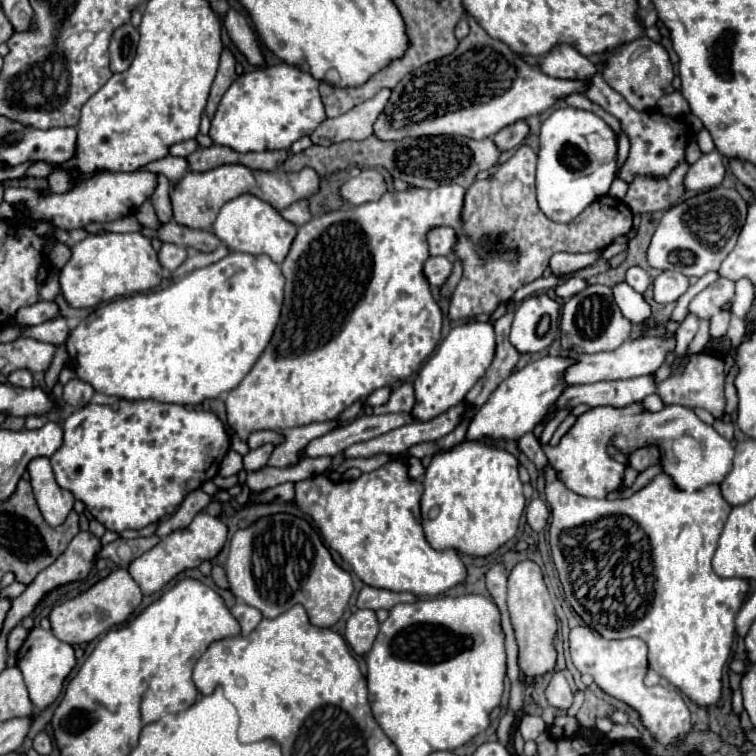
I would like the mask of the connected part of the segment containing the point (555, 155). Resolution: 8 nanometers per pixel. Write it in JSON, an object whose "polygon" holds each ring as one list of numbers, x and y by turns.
{"polygon":[[571,107,555,109,541,125,539,135,539,161,537,161,537,201,539,209,557,223,573,221,589,203,607,195,617,173,617,159,603,159,593,163,589,159,587,137,597,133,599,137,611,141,607,151,615,153,617,135,615,131,591,111,571,111]]}

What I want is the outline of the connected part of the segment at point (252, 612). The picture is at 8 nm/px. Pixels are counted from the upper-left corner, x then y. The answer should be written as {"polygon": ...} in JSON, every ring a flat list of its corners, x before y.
{"polygon":[[237,603,235,607,231,607,231,613,239,621,243,637,247,637,259,625,259,621,263,619,263,615,255,607,249,607,245,603]]}

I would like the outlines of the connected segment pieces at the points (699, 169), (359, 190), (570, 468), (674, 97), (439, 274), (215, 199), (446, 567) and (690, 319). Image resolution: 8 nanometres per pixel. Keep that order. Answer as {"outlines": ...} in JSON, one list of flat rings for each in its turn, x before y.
{"outlines":[[[717,151,703,155,697,163,693,163,685,177,687,191,709,191,721,185,725,177,725,165]],[[363,169,359,177,349,179,343,187,343,199,351,205,363,205,369,201,379,201,387,191,387,183,375,169]],[[641,401,625,405,625,409,613,409,611,405,593,407,577,417,573,427,561,437,559,445,544,445,549,465,557,469,557,477,565,481,567,489,581,497,605,499,611,491,623,487,625,463,611,457,609,447,621,449,625,457,631,457,641,447,657,447,661,451,659,465,663,473,671,477,681,491,699,491,709,485,719,485,731,471,733,447,711,425,703,423,691,409,683,405,665,405,661,411,651,413]],[[675,91,675,93,671,93,671,95,665,95,665,97,657,103,657,107,659,107,659,111,661,111,663,115,673,115,673,117,679,117,679,115,689,113,689,105,687,105,687,101,683,99,683,95,681,95,679,91]],[[429,257,423,265,423,273,431,287,441,287,445,283,445,279,449,277,451,267,453,267,453,263,449,257]],[[221,165,217,169,205,171,205,173,193,173,189,171,183,179,177,181,177,185,171,191,171,203,173,203,173,219,179,225,191,227,191,229,211,229,213,217,217,217,217,209,225,205,225,201,231,201,233,197,239,197,243,193,253,193,255,197,261,197,273,209,283,211,289,205,311,199,315,193,319,193,321,179,315,169,301,169,299,173,285,173,285,171,253,171,245,165]],[[389,461,383,467,363,473,353,481,331,481,325,475,317,475,295,483,295,505,313,519,313,523,323,533,323,541,353,567,365,585,389,591,409,591,417,597,437,597,465,579,465,565,455,551,435,551,427,543,421,529,421,495,423,483,409,479,407,467,399,461]],[[689,313,685,317,685,321,679,325,679,329,675,331,675,353,677,355,687,353,687,347,693,341,693,337,697,335,697,329,699,329,699,319]]]}

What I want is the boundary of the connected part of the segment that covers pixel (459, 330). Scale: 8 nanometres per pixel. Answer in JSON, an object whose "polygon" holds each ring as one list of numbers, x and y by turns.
{"polygon":[[467,323,451,329,437,353,419,369,415,385,415,405,411,409,413,419,431,421,441,413,459,405,471,387,485,375,495,353,495,333,489,323]]}

